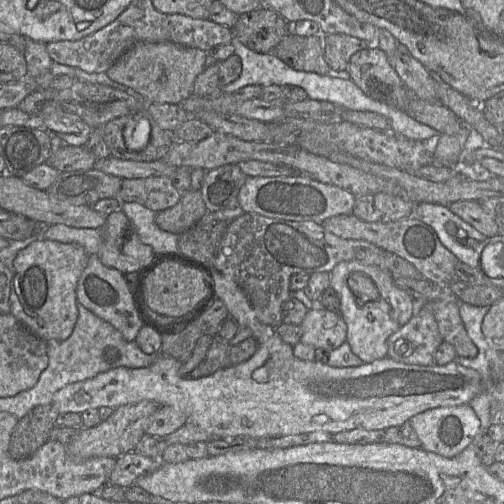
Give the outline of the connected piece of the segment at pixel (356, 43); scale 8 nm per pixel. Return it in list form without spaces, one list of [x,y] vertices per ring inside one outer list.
[[[346,34],[323,35],[324,58],[330,72],[346,73],[351,57],[371,45],[373,44]]]

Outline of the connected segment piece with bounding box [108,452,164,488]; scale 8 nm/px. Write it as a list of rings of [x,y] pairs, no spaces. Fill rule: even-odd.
[[[135,452],[126,453],[116,459],[108,485],[127,488],[134,484],[136,479],[152,473],[164,464],[160,457],[148,457]]]

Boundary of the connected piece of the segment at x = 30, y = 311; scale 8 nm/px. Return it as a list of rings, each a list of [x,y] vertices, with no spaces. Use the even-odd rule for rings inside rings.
[[[41,238],[19,251],[10,294],[10,313],[44,341],[70,337],[78,319],[77,284],[89,255],[83,247]]]

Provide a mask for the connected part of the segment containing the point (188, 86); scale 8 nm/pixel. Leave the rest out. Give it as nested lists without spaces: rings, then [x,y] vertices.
[[[139,42],[107,71],[108,77],[139,94],[149,104],[180,104],[193,95],[194,82],[206,68],[207,52],[173,42]]]

